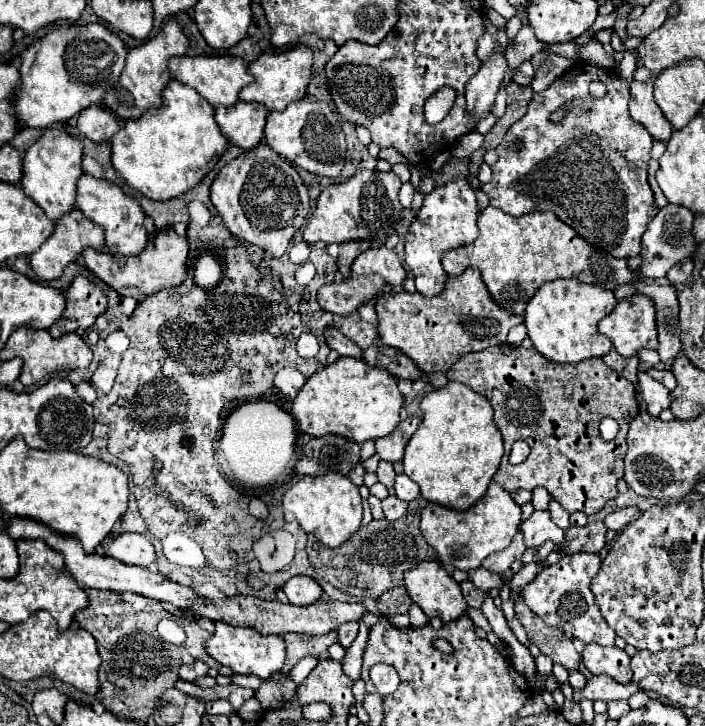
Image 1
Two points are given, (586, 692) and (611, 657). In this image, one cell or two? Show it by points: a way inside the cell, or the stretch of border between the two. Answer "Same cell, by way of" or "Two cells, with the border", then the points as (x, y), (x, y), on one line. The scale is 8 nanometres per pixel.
Two cells, with the border (594, 676), (605, 674), (612, 678), (612, 680), (615, 680), (616, 682), (625, 685), (629, 684), (631, 681)

